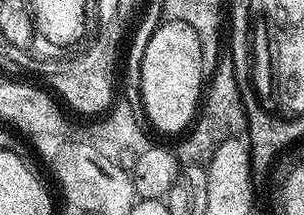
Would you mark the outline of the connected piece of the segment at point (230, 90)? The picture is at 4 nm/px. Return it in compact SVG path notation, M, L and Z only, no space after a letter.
M228 49L219 54L217 68L209 78L197 119L174 152L181 166L207 166L216 149L226 140L241 136L246 130L246 110L240 99L239 85L236 83L235 63Z

